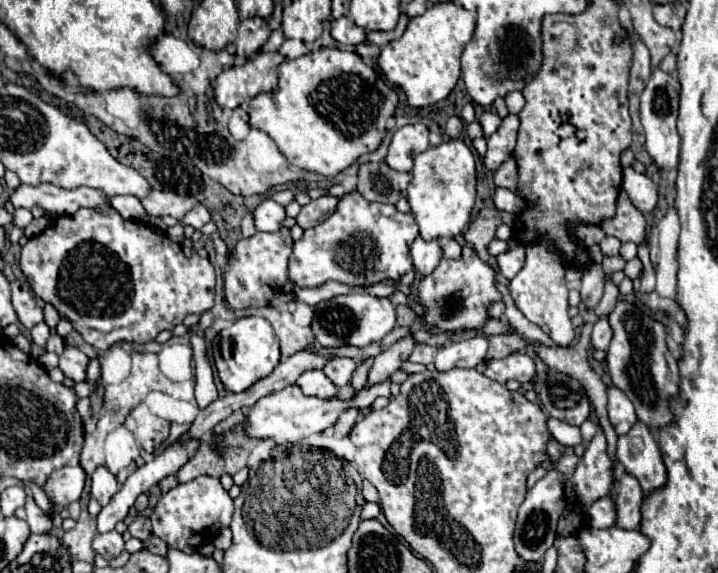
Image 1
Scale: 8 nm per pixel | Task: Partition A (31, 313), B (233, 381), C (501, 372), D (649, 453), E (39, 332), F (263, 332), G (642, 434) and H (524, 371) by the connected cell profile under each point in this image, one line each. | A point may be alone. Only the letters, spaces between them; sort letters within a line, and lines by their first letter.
A
B F
C H
D G
E

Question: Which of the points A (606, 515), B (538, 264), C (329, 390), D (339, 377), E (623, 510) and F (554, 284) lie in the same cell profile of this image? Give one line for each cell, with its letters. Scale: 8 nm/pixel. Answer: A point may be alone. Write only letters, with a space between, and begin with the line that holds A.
A
B F
C
D
E

